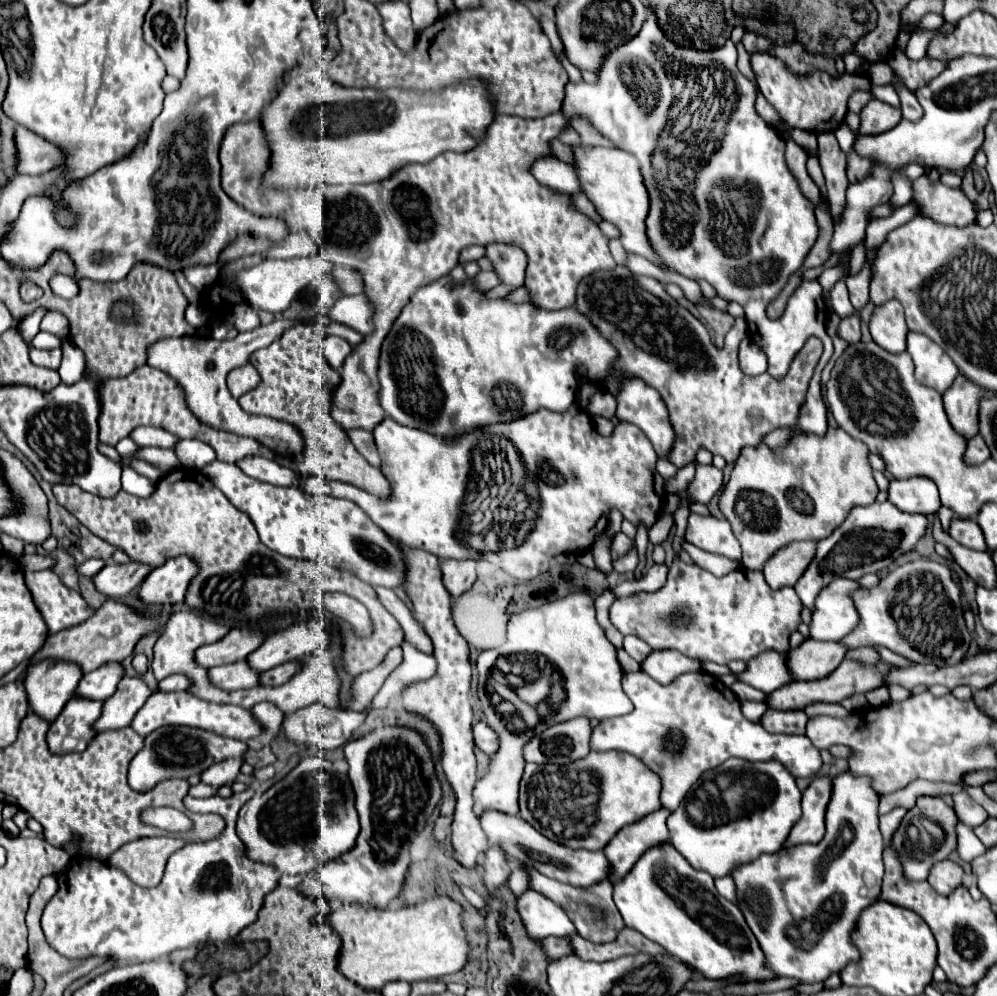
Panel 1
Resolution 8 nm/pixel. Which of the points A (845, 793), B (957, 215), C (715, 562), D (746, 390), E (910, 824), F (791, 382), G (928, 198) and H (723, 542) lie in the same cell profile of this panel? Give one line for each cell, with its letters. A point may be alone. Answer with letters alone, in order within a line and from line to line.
A
B G
C
D F
E
H

